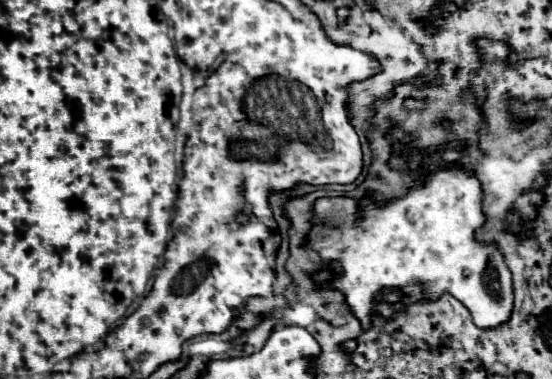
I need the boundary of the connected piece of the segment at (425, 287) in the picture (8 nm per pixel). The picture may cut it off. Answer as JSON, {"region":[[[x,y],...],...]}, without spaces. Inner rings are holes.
{"region":[[[466,169],[436,171],[436,173],[424,177],[424,185],[422,185],[422,187],[412,189],[404,199],[394,201],[394,203],[388,203],[388,205],[384,205],[382,209],[376,207],[376,205],[370,203],[370,201],[362,201],[360,205],[356,205],[356,201],[346,199],[346,197],[318,199],[318,203],[316,203],[314,231],[310,233],[310,247],[316,249],[316,251],[320,253],[324,265],[322,265],[322,271],[314,275],[314,279],[316,279],[316,281],[332,279],[332,285],[334,285],[336,289],[340,289],[340,291],[346,295],[348,305],[352,307],[354,315],[360,319],[360,323],[362,323],[364,329],[370,327],[370,315],[372,315],[372,313],[380,313],[380,315],[384,315],[386,319],[390,319],[390,315],[392,315],[394,311],[406,307],[406,303],[414,303],[414,301],[420,301],[420,299],[438,299],[438,295],[442,295],[442,293],[452,293],[458,301],[462,301],[462,303],[466,305],[466,309],[472,313],[474,323],[476,323],[480,329],[496,329],[496,327],[508,323],[508,319],[510,319],[510,315],[512,315],[512,309],[514,309],[514,287],[512,287],[510,269],[506,267],[506,263],[504,263],[504,259],[502,259],[502,253],[496,249],[496,245],[492,245],[492,243],[478,243],[478,241],[474,239],[474,231],[476,231],[476,227],[480,227],[482,223],[484,223],[484,213],[482,213],[482,191],[480,191],[480,183],[478,183],[478,179],[476,179],[470,171],[466,171]],[[330,259],[334,259],[334,261],[340,263],[340,267],[344,269],[342,275],[330,275],[330,271],[328,271],[328,267],[326,267],[326,263],[328,263]],[[386,287],[400,287],[400,289],[404,291],[404,295],[406,295],[406,299],[400,301],[400,303],[376,303],[378,293],[380,293],[382,289],[386,289]]]}

